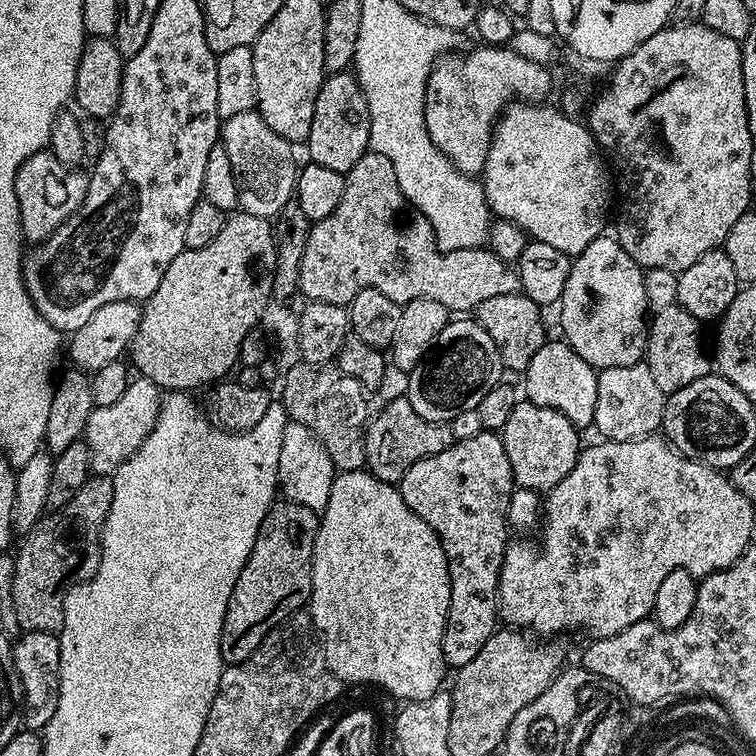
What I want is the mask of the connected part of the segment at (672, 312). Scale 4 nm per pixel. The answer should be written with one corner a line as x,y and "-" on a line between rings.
674,303
658,310
648,324
648,347
646,363
658,390
671,394
698,382
698,378
709,375
710,356
704,353
704,340
700,337
701,321
694,319
685,308

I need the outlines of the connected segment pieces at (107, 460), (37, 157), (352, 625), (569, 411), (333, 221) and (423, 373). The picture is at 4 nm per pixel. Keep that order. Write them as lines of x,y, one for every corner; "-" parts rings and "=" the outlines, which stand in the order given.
143,378
129,379
126,394
111,406
93,407
90,418
84,427
83,441
92,455
92,471
96,474
115,474
142,446
142,442
154,430
160,416
162,403
161,389
154,382
=
51,150
35,152
30,158
26,158
26,162
22,162
14,182
14,190
20,211
20,230
25,241
45,240
58,230
58,226
62,226
62,222
66,222
66,218
73,216
84,205
84,199
88,193
88,176
84,174
79,176
76,172
79,171
69,170
=
367,470
355,472
340,472
330,490
330,502
326,502
324,511
320,516
320,529
314,542
314,554
312,555
312,599
310,611
312,622
316,625
319,639
322,641
324,657
328,663
328,669
334,673
345,685
348,684
377,684
385,688
392,696
397,696
400,702
413,700
425,700
436,692
441,691
446,673
444,655
442,654
442,634
446,626
446,614
450,606
450,574
446,554
442,550
442,542
434,534
434,530
402,498
399,487
395,484
387,484
372,475
=
549,339
530,358
530,366
522,373
523,395
538,406
558,410
577,430
591,429
594,418
594,402
598,402
598,372
563,339
=
371,150
364,153
344,177
342,199
334,214
315,221
309,227
306,248
300,262
299,295
308,302
349,305
363,288
382,290
386,298
398,305
405,305
418,298
434,298
442,302
452,314
471,313
486,298
498,294
514,294
520,291
520,278
511,263
501,260
495,251
487,247
463,248
457,252
440,252
436,248
436,235
426,218
405,200
402,186
394,174
390,158
=
456,318
444,327
442,334
438,334
432,349
427,352
420,364
414,366
412,372
407,373
406,395
410,406
414,406
414,410
418,410
422,418
449,422
461,414
462,410
476,410
482,398
486,398
486,394
490,394
490,390
494,390
494,386
501,383
503,376
500,375
505,375
505,372
504,363
498,354
498,346
494,346
490,334
486,334
486,330
482,330
482,326
475,319

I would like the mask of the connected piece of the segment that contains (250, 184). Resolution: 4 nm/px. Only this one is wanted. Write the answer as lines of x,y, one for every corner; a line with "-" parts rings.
253,110
234,114
234,118
223,121
220,125
219,143
223,144
230,157
230,166
234,170
234,182
238,186
239,207
243,211
274,218
282,206
293,203
296,190
298,163
292,157
293,145
282,139
266,122
259,112

